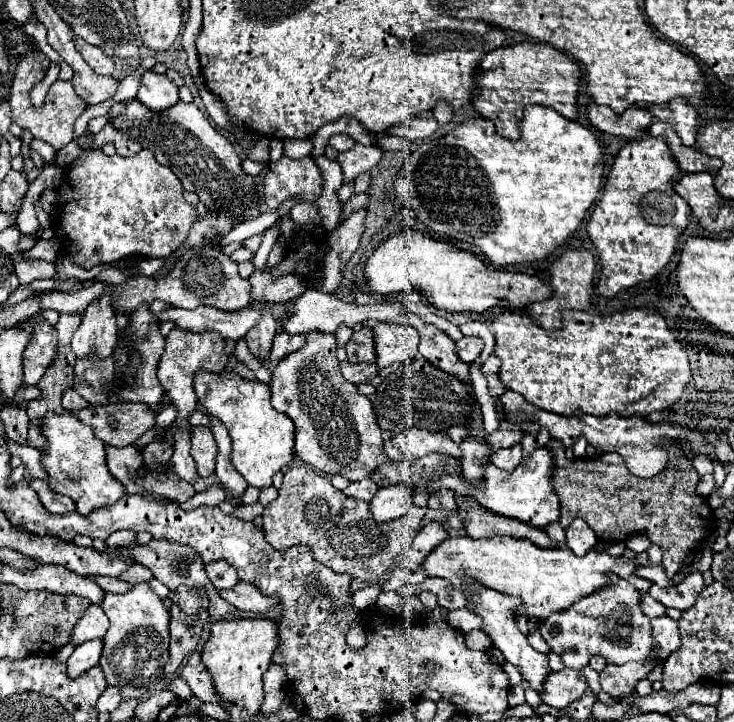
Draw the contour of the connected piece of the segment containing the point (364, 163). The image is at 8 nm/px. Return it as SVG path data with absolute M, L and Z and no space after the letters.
M355 144L353 148L339 152L337 162L343 168L343 182L353 182L361 172L371 170L379 164L383 150L379 146L363 146Z

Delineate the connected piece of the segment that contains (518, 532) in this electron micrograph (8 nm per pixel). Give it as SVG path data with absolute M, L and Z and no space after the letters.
M455 494L455 502L459 508L459 518L467 536L471 538L493 538L493 536L513 536L521 540L529 540L533 544L551 544L551 538L545 530L533 528L519 520L509 520L507 516L493 514L483 508L473 496Z

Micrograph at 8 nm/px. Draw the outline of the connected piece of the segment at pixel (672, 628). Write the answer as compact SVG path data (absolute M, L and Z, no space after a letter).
M659 616L651 620L651 628L653 628L651 636L655 638L655 656L659 658L659 662L663 662L681 644L679 624L669 616Z

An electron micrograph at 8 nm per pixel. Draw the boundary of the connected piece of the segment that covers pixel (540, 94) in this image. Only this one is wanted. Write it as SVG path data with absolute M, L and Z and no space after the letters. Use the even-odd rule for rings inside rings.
M521 42L489 52L481 60L481 74L477 78L477 96L473 98L475 110L491 120L497 132L505 138L517 140L521 134L519 122L527 104L543 104L555 108L561 116L577 118L577 96L583 72L575 60L565 52L539 42ZM521 106L521 112L519 112Z

